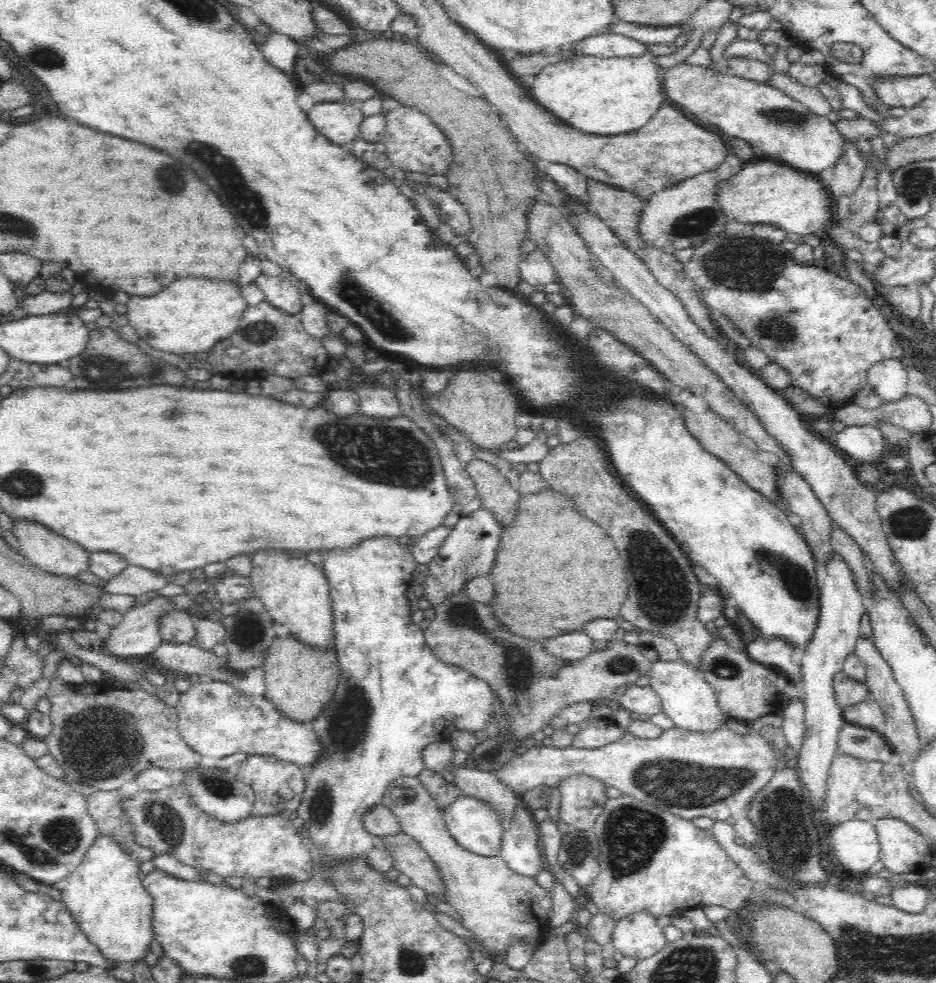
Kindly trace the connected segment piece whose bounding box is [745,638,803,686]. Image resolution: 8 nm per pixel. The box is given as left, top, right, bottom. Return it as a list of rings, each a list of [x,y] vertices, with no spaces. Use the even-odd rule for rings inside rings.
[[[771,638],[746,643],[746,654],[757,663],[772,664],[784,670],[786,676],[794,685],[801,686],[803,679],[800,676],[800,667],[792,661],[792,652],[795,648],[786,640]]]

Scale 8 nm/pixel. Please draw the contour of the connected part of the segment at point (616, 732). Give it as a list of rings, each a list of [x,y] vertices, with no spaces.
[[[588,718],[576,724],[579,731],[573,735],[570,746],[574,748],[591,749],[612,744],[622,738],[625,733],[617,724],[608,718]]]

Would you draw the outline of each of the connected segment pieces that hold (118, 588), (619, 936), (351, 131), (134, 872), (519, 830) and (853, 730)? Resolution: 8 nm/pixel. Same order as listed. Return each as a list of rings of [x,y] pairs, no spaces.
[[[127,565],[118,576],[106,581],[102,590],[108,594],[123,594],[137,598],[146,592],[157,592],[169,581],[166,576],[156,574],[147,568]]]
[[[644,911],[621,918],[611,938],[617,957],[627,956],[640,961],[663,950],[667,940],[656,920],[656,917]]]
[[[346,102],[320,103],[310,108],[306,115],[319,132],[321,140],[343,147],[349,147],[359,136],[364,120],[361,106]]]
[[[98,836],[88,850],[82,864],[71,873],[62,884],[62,904],[76,919],[78,927],[90,942],[94,943],[99,952],[107,960],[118,963],[142,962],[150,951],[150,942],[153,939],[153,900],[146,888],[142,885],[139,864],[113,838],[113,836]]]
[[[522,807],[520,815],[522,817],[512,822],[502,834],[498,856],[512,872],[534,877],[543,868],[548,868],[538,850],[539,824],[527,808]]]
[[[846,722],[839,730],[837,748],[844,755],[883,763],[890,762],[895,755],[880,733]]]

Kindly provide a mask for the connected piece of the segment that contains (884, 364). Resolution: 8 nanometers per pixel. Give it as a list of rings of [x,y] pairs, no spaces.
[[[900,359],[882,360],[870,368],[867,385],[881,399],[882,404],[902,400],[907,395],[907,371]]]

